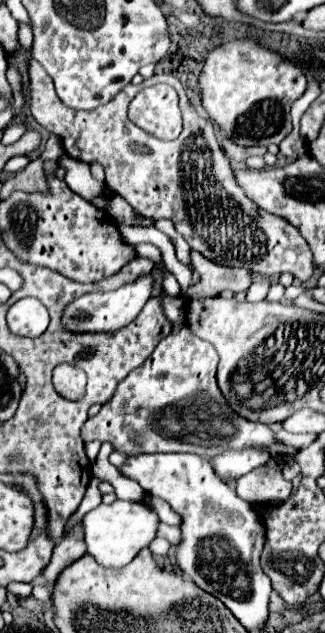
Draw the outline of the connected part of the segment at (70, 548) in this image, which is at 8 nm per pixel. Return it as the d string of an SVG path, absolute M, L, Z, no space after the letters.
M78 524L64 540L60 540L56 544L56 550L52 554L50 564L44 568L42 576L48 582L48 586L56 584L56 578L60 576L60 572L70 566L72 562L80 560L86 554L86 544L84 544L84 532L82 532L82 524Z

